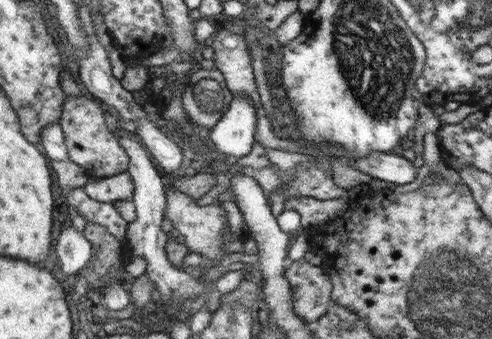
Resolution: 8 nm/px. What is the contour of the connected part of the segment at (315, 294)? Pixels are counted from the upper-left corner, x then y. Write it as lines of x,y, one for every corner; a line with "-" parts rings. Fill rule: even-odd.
303,258
294,261
294,263
289,263
283,276
293,291
293,308
306,323
315,322
332,305
331,291
333,285
330,282
330,277
320,266
311,265
309,261

